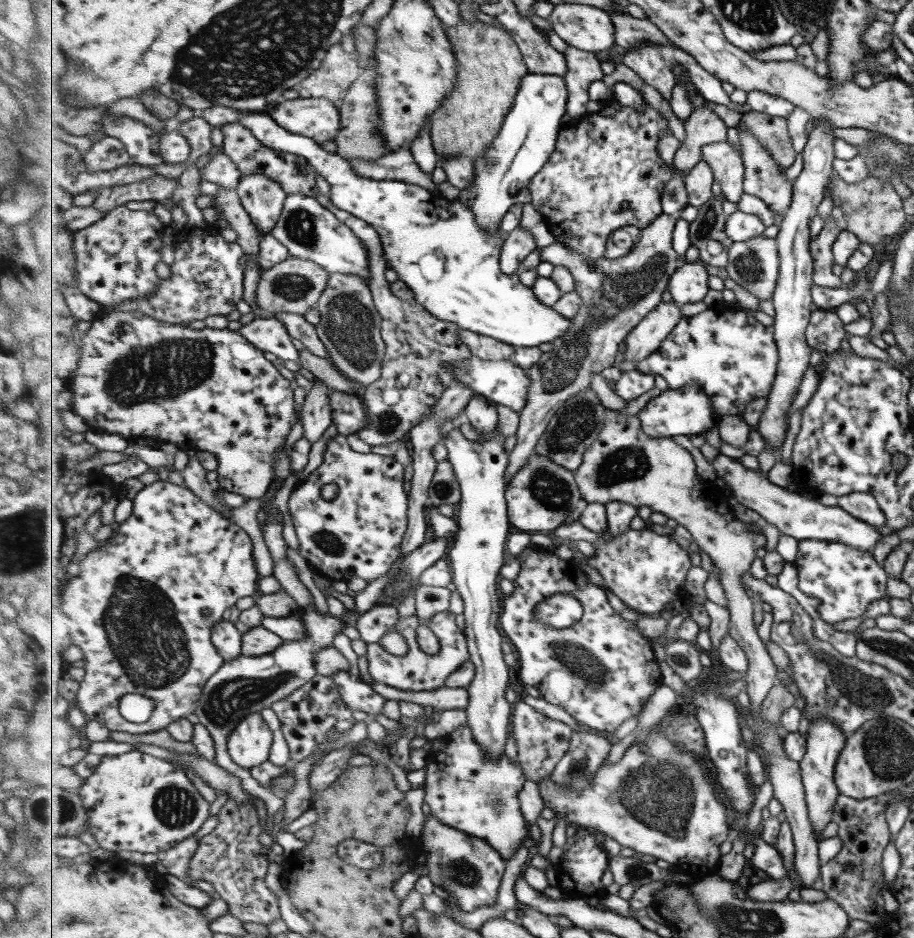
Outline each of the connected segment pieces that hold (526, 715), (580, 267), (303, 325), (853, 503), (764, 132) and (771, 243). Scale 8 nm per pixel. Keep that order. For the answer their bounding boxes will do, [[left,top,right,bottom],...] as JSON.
[[513,701,574,784],[508,214,686,486],[273,312,331,361],[838,492,887,528],[743,111,796,169],[726,235,781,300]]

